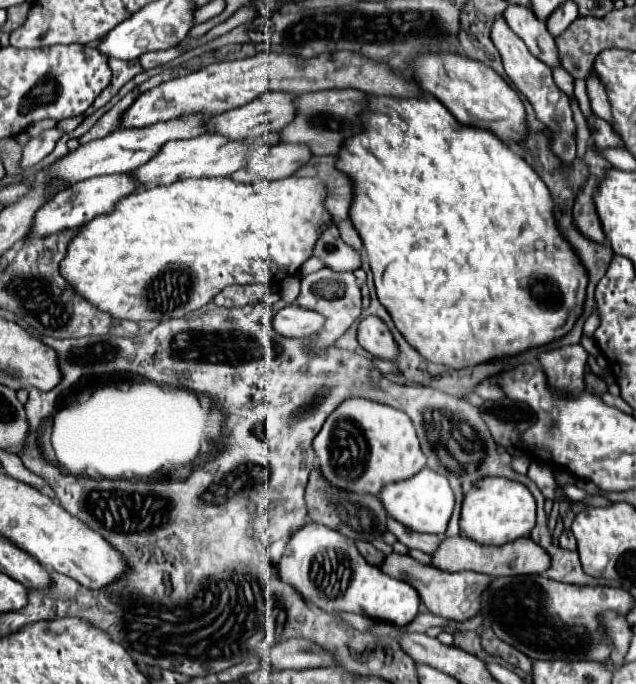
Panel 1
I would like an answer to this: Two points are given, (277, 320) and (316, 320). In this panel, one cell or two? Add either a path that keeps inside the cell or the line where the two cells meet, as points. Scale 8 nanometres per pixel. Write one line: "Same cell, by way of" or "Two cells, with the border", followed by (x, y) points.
Same cell, by way of (294, 322)

